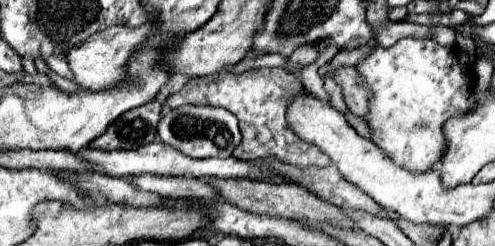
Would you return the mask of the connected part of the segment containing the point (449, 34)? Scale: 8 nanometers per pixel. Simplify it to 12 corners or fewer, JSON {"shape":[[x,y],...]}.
{"shape":[[433,26],[434,39],[441,45],[455,45],[455,31]]}

